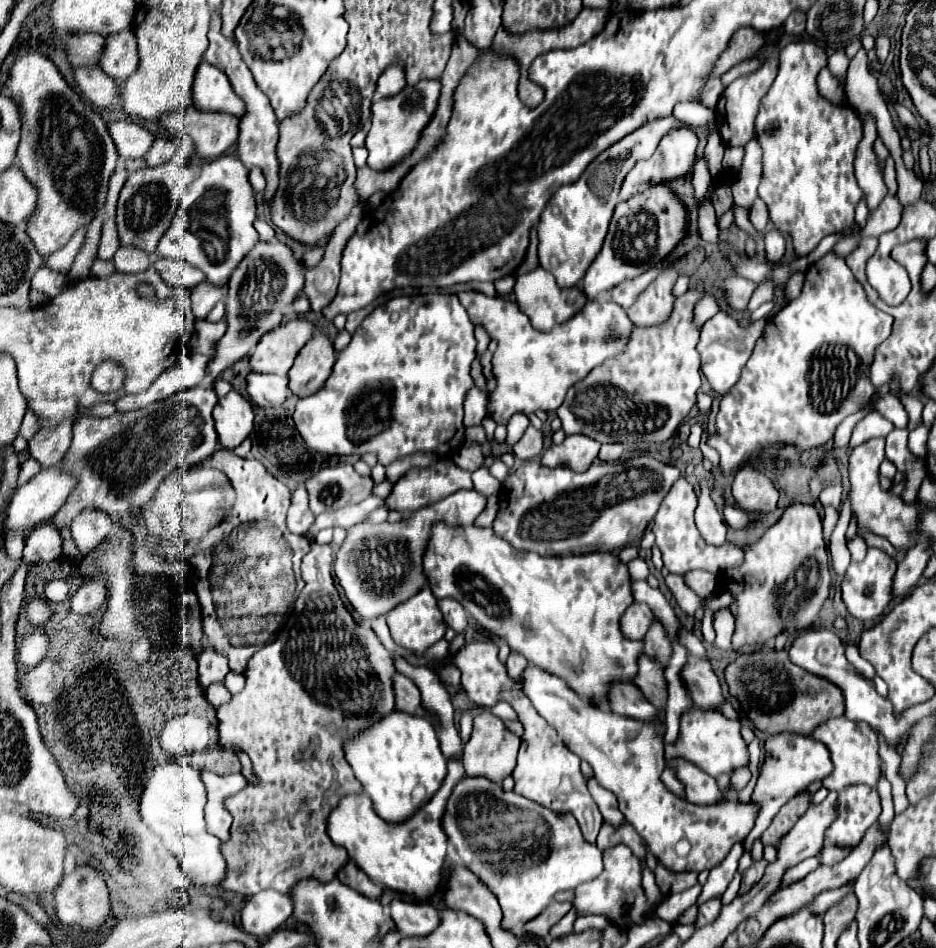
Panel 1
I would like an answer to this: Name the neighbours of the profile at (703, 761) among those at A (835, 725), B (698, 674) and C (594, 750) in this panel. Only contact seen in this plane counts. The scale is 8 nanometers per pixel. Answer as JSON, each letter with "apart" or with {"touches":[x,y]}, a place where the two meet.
{"A":"apart","B":{"touches":[706,709]},"C":{"touches":[664,753]}}

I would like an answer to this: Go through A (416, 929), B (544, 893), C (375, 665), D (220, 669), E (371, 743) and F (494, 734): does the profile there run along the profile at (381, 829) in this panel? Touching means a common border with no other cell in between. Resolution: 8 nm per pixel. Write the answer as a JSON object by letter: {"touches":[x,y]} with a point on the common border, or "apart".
{"A":{"touches":[413,899]},"B":{"touches":[445,811]},"C":{"touches":[327,823]},"D":"apart","E":{"touches":[382,817]},"F":{"touches":[462,767]}}

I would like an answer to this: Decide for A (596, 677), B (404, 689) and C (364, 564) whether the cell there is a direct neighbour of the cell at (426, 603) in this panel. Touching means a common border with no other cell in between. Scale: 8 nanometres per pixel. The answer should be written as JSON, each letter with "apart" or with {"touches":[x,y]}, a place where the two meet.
{"A":{"touches":[432,592]},"B":"apart","C":{"touches":[408,598]}}

